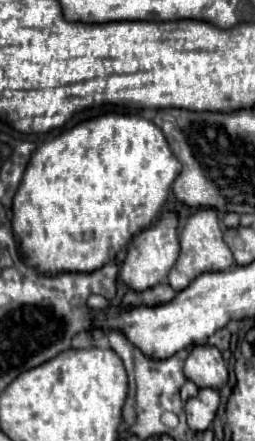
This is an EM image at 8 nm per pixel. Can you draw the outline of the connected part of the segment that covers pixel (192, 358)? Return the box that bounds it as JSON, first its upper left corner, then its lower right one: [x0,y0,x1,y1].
[184,345,228,389]

